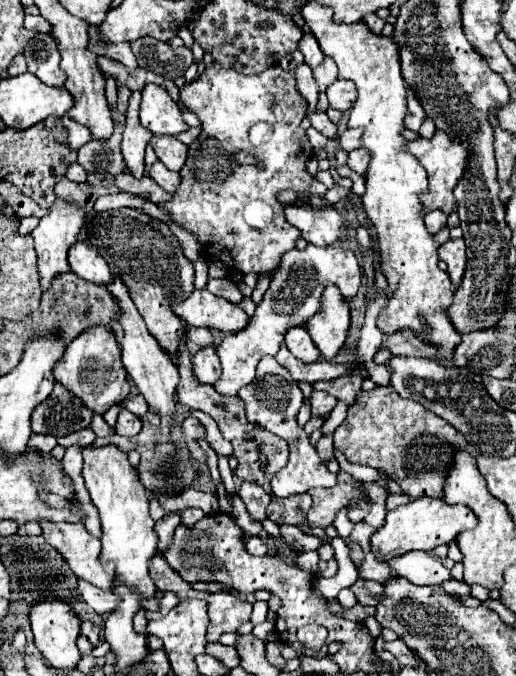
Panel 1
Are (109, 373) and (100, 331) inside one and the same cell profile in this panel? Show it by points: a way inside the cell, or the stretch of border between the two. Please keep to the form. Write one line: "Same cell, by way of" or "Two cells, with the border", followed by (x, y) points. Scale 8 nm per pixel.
Same cell, by way of (100, 355)

